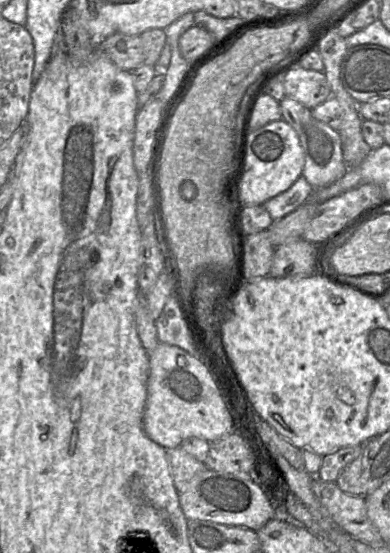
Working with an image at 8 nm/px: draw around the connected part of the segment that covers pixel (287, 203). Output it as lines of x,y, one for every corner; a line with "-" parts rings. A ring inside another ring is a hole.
301,175
285,192
271,198
263,204
274,221
280,220
295,211
311,196
314,188

